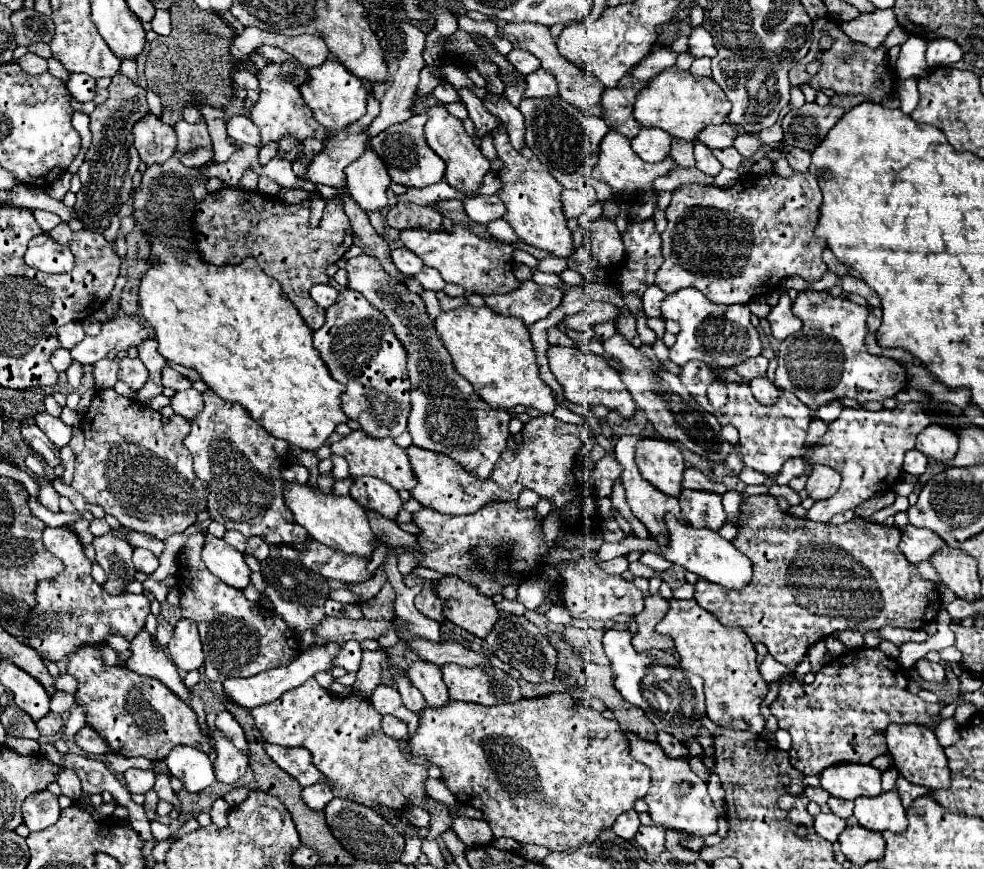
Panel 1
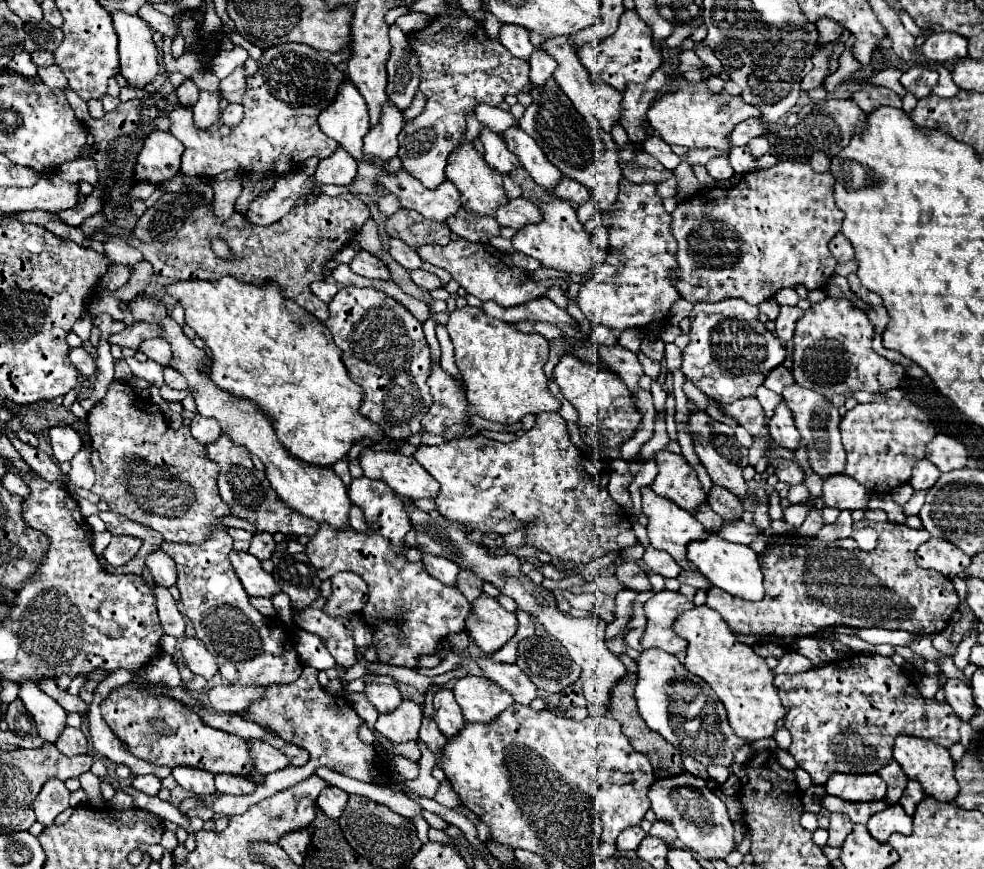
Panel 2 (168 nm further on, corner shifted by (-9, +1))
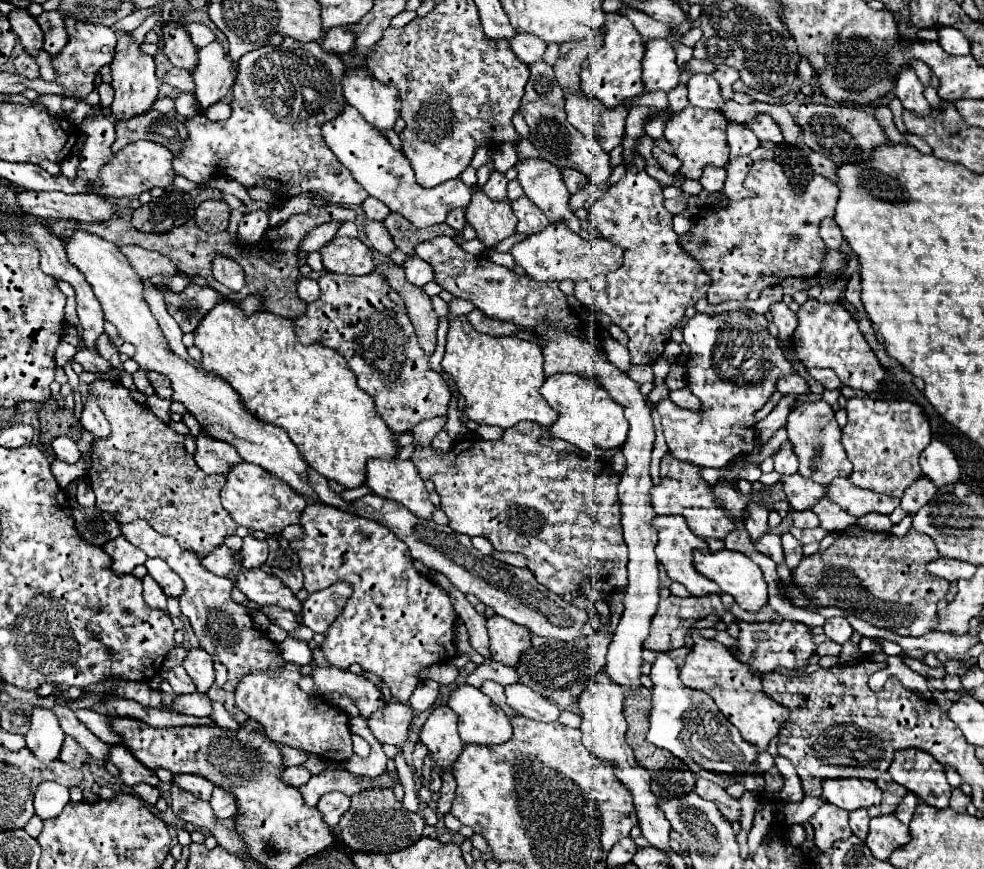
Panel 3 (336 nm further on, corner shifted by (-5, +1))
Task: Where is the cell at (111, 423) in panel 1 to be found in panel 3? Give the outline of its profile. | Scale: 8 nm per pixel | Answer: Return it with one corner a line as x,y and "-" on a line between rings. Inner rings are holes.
97,379
89,385
99,399
99,405
111,425
111,433
105,439
95,439
91,449
91,469
87,471
87,479
97,497
97,509
109,513
117,523
131,523
133,519
145,519
153,529
163,535
171,535
181,543
181,547
197,553
199,557
207,557
217,545
223,543
227,535
233,535
237,523
229,511
221,507
219,491
225,483
223,475
205,475
201,467
197,467
193,455
187,453
183,445
183,435
175,433
167,423
157,419
149,407
139,405
131,399
129,391
119,381
103,381

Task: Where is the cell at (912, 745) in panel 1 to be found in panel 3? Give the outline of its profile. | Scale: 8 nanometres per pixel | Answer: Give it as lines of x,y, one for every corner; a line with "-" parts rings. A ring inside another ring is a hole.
917,749
897,751
889,775
893,781
913,791
923,803
937,809
949,807
951,785
947,783
945,767
941,767
933,755
925,755
925,751

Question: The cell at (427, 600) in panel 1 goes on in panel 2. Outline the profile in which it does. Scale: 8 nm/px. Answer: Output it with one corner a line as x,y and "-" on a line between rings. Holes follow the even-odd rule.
369,477
353,479
351,485
349,485
349,497
357,507
363,509
365,521
373,531
371,529
365,531
365,533
355,531
355,529
339,529
337,531
329,523
322,522
319,531
307,543
305,553
309,555
311,565
315,567
315,573
321,581
333,577
335,573
351,571
351,573
357,573
367,583
369,601
361,609
361,615
363,615
365,623
373,629
373,643
369,647
373,647
377,651
377,661
379,663
415,669
417,659
421,655
435,655
439,639
443,639
451,633
465,631
465,619
469,615
469,603
467,603
465,595
459,589
447,587
447,585
439,583
437,579
433,579
427,573
427,569
421,561
419,563
407,561
407,549
409,547
405,545
405,535
411,529
409,519
405,519
405,507
401,507
401,499
393,491
389,491
387,483
373,481

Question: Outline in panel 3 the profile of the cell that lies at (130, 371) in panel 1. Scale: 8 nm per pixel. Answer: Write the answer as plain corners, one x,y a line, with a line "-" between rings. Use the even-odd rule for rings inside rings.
145,369
135,371
135,373
133,373
133,381
135,381
135,387
137,387
139,391
143,391
145,395
153,395
153,387
151,387
151,383
149,383
149,379
147,379
147,371
145,371

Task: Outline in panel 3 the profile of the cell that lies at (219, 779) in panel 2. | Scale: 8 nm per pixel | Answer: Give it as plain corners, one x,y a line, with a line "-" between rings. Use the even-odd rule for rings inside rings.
215,787
209,803
217,819
233,819
237,815
237,799
233,799
233,795
229,795
229,791
223,791
221,787

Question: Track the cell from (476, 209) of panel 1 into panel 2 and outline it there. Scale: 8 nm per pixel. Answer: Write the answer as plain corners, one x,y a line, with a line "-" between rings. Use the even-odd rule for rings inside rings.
525,197
511,199
507,205
497,209
497,223
503,227
521,229
525,225
535,225
541,219
543,219
543,213
541,213
539,205

